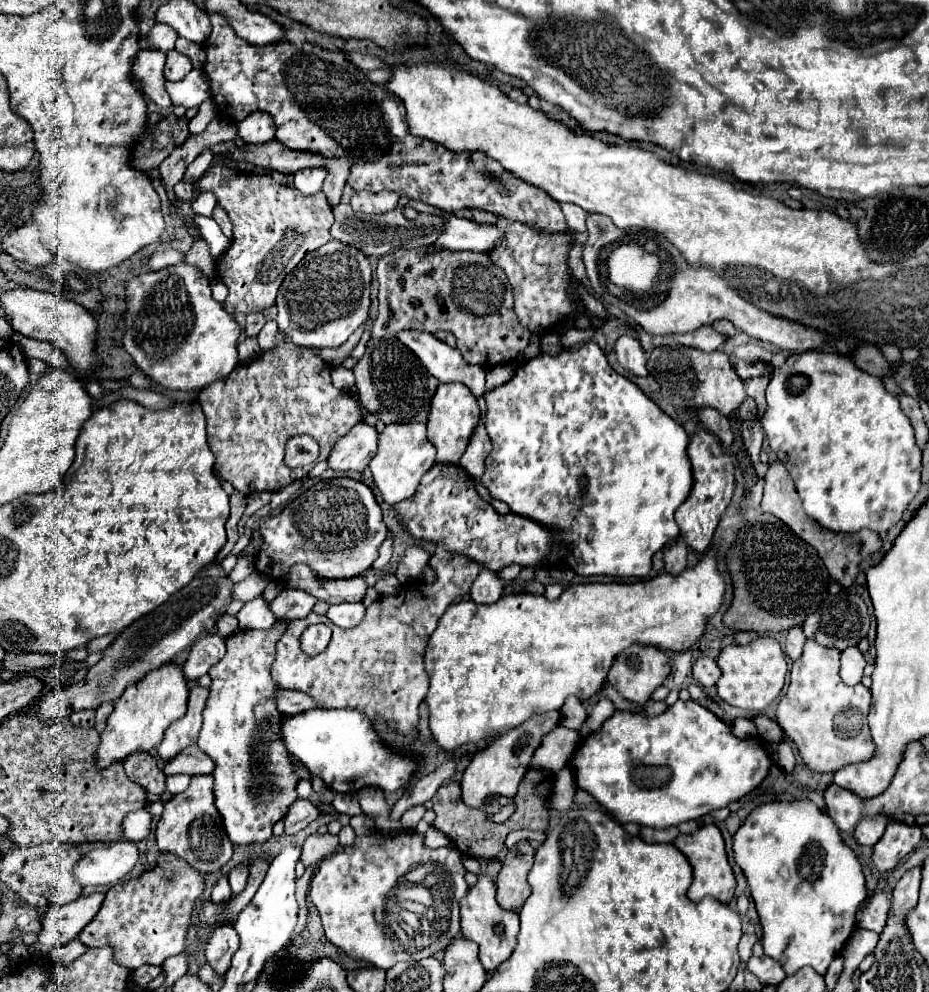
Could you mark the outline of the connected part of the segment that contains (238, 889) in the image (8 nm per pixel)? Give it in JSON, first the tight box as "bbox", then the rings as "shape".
{"bbox":[229,860,249,896],"shape":[[[249,860],[237,864],[231,874],[229,874],[229,884],[231,884],[231,892],[237,896],[243,892],[245,888],[245,882],[247,882],[247,876],[249,876]]]}

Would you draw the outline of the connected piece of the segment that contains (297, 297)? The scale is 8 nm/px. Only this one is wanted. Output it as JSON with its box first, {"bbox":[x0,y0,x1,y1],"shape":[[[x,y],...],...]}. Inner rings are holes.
{"bbox":[277,240,371,348],"shape":[[[329,240],[315,252],[307,254],[299,266],[285,276],[277,292],[277,326],[301,348],[337,348],[341,346],[369,314],[371,266],[363,252]]]}

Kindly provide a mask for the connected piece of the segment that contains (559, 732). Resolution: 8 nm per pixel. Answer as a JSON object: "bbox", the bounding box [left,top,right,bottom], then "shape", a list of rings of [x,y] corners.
{"bbox":[531,724,581,774],"shape":[[[559,724],[557,728],[551,730],[551,734],[543,738],[543,744],[539,744],[539,748],[535,750],[535,756],[531,758],[531,768],[555,774],[557,770],[567,766],[579,740],[581,736],[577,734],[577,730]]]}

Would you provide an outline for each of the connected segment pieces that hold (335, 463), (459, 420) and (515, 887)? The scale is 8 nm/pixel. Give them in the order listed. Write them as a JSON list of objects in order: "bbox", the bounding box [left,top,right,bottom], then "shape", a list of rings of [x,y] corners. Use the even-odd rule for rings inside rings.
[{"bbox":[327,422,377,472],"shape":[[[359,422],[331,448],[327,464],[331,470],[361,472],[377,452],[377,430],[367,422]]]},{"bbox":[427,382,481,464],"shape":[[[459,382],[437,386],[437,392],[431,398],[431,408],[429,408],[429,418],[427,418],[427,438],[437,448],[437,462],[459,464],[459,458],[469,446],[469,438],[477,426],[479,412],[481,410],[479,410],[477,398],[471,394],[467,386]]]},{"bbox":[497,840,535,912],"shape":[[[527,840],[517,842],[507,850],[503,860],[503,868],[497,876],[497,904],[505,910],[519,912],[521,906],[531,896],[531,888],[527,884],[527,874],[533,866],[535,850]]]}]

